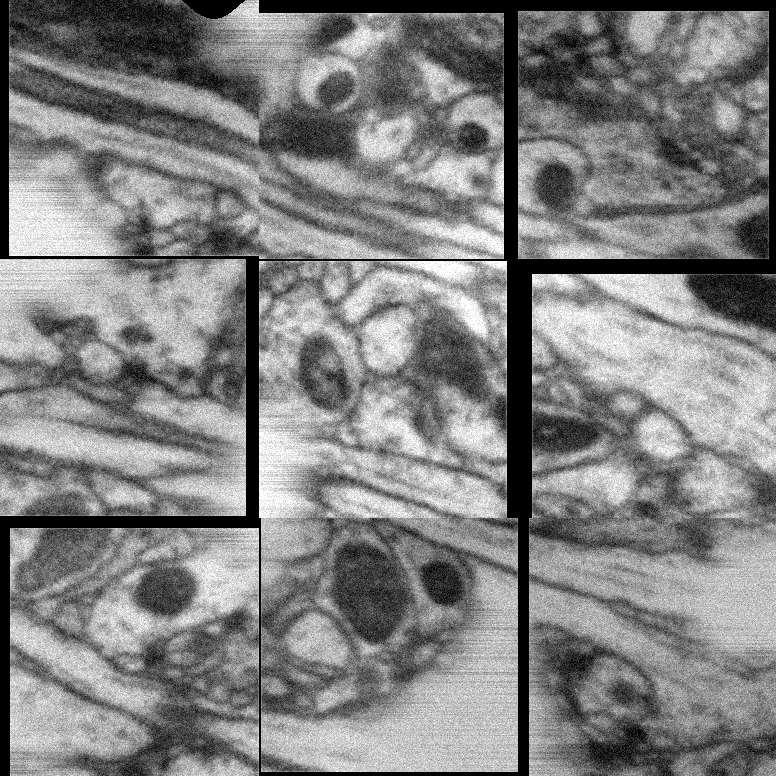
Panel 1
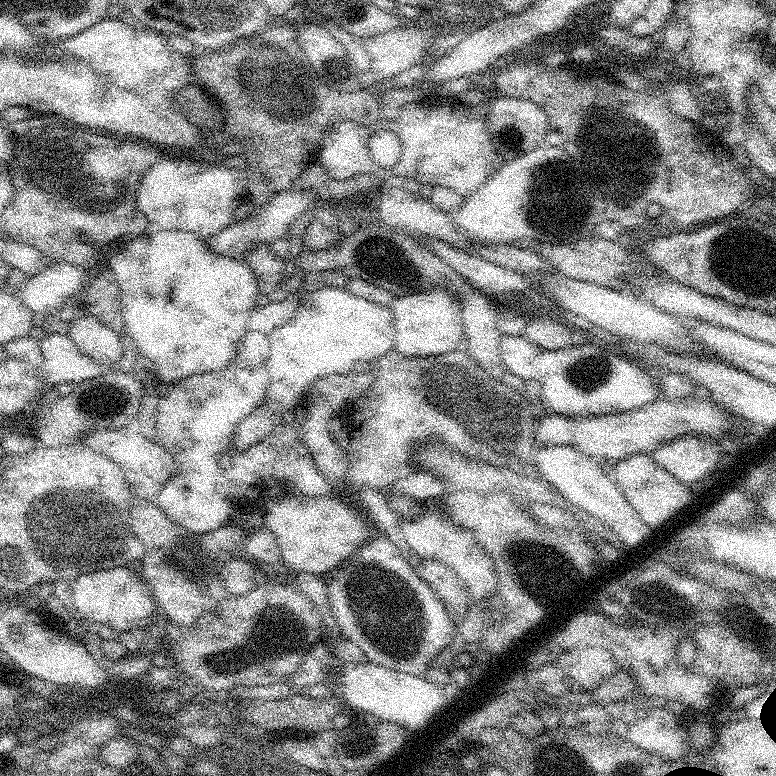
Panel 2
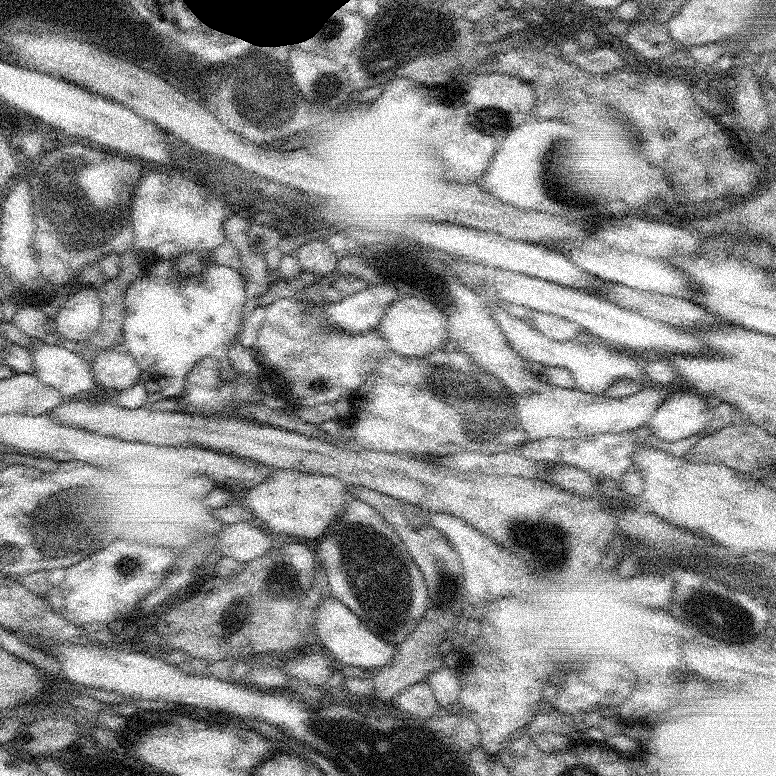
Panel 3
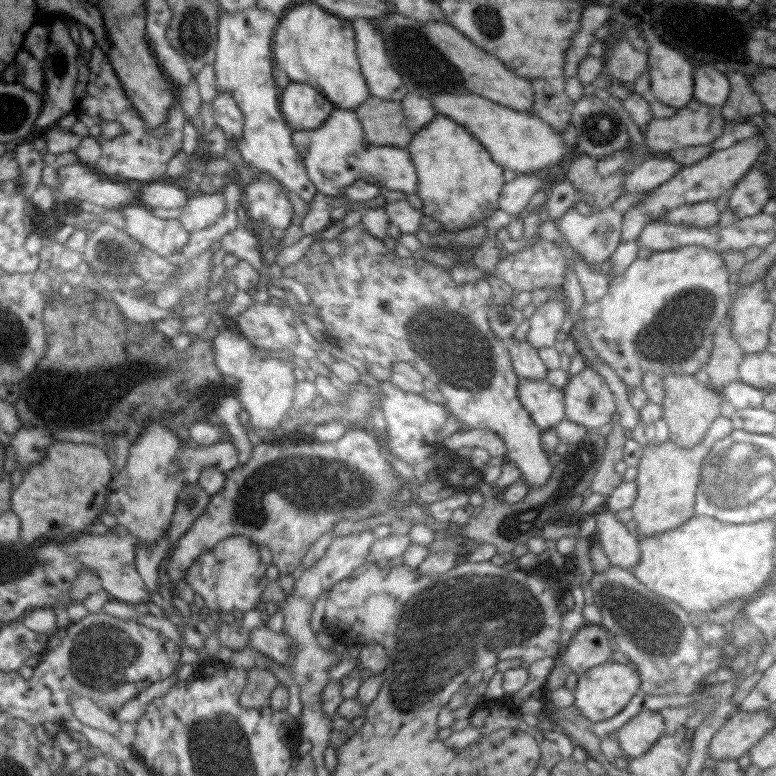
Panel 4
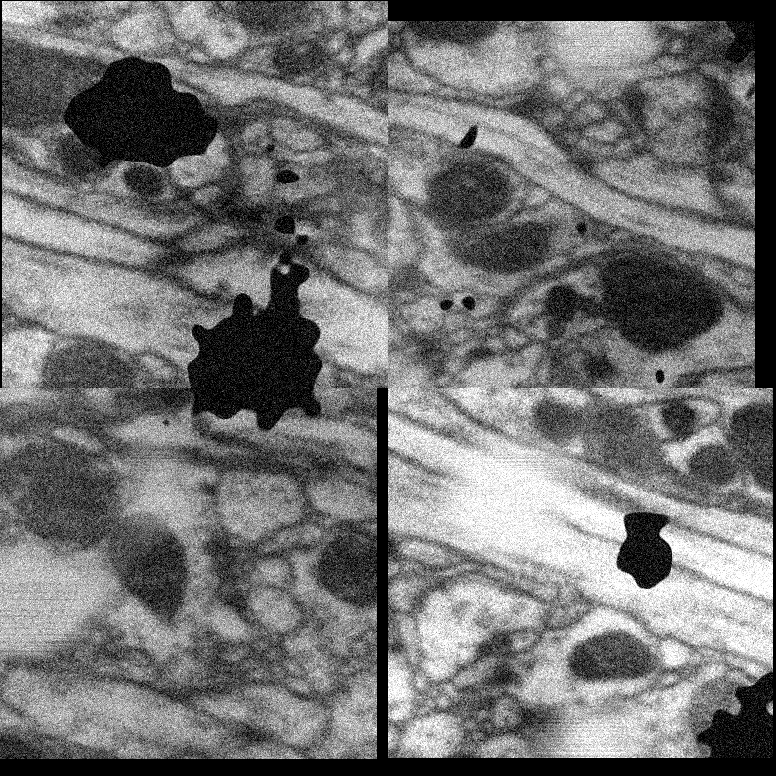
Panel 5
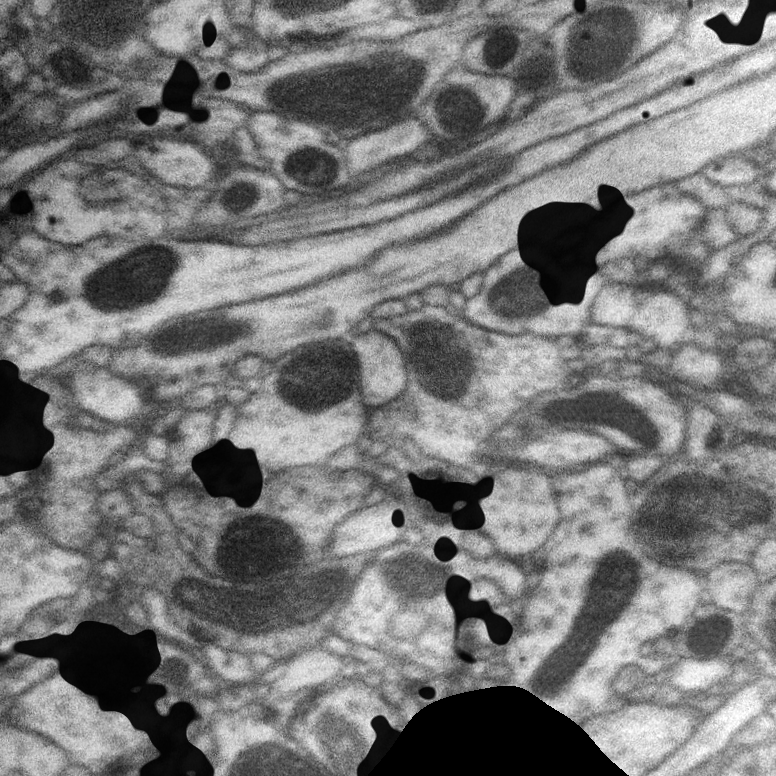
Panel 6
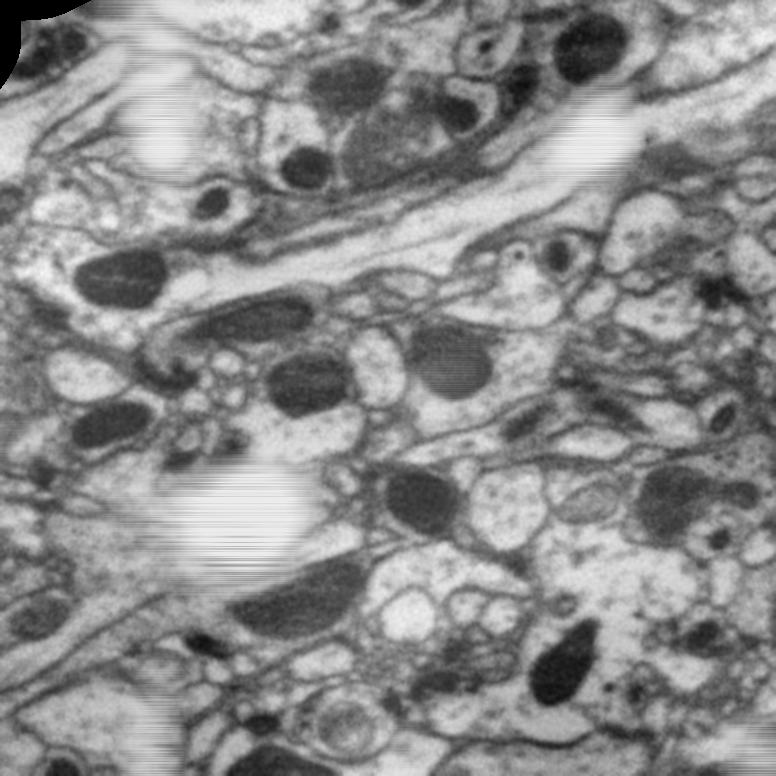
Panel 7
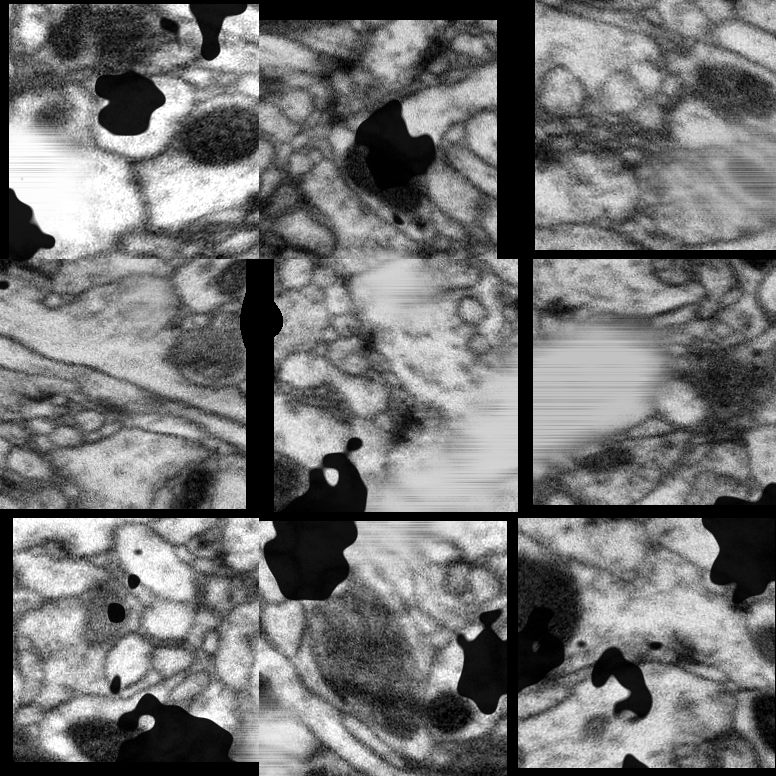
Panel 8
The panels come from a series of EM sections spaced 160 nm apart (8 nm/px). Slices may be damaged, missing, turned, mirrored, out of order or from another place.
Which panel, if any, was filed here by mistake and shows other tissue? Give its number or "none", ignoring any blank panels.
4

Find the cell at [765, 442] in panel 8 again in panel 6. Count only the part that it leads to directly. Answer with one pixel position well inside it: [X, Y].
[518, 511]

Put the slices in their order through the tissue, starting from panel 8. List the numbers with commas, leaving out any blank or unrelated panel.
8, 7, 6, 5, 1, 3, 2

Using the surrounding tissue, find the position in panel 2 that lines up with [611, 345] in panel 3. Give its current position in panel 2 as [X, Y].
[604, 362]

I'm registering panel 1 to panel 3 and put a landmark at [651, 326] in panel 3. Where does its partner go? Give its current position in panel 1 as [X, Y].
[628, 335]

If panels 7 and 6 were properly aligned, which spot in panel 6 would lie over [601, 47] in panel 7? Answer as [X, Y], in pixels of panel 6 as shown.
[602, 40]

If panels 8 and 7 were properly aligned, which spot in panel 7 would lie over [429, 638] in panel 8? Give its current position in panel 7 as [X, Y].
[325, 111]

